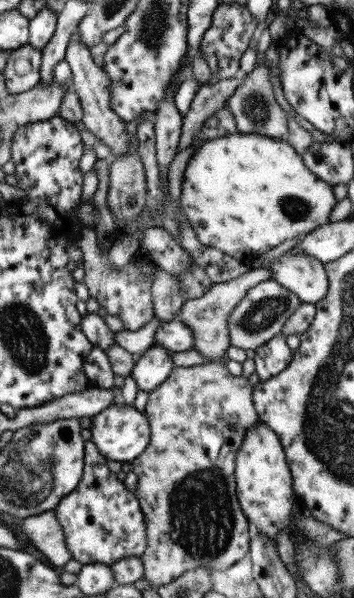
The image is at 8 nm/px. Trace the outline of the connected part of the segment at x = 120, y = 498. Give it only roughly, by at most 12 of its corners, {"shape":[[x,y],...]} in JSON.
{"shape":[[86,441],[82,484],[54,512],[83,566],[142,559],[136,492]]}

